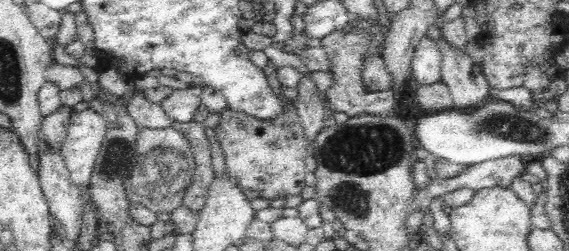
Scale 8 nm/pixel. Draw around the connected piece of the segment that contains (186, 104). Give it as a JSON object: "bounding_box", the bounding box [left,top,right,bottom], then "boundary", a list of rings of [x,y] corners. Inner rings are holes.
{"bounding_box":[161,87,204,123],"boundary":[[[187,87],[174,90],[167,99],[164,99],[161,107],[174,122],[188,123],[192,121],[196,109],[201,104],[204,87]]]}

